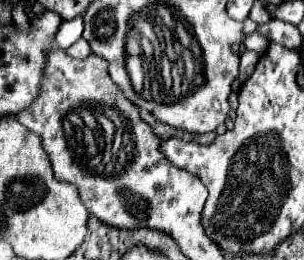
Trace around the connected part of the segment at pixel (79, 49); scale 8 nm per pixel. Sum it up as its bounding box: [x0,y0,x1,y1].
[66,38,92,58]

